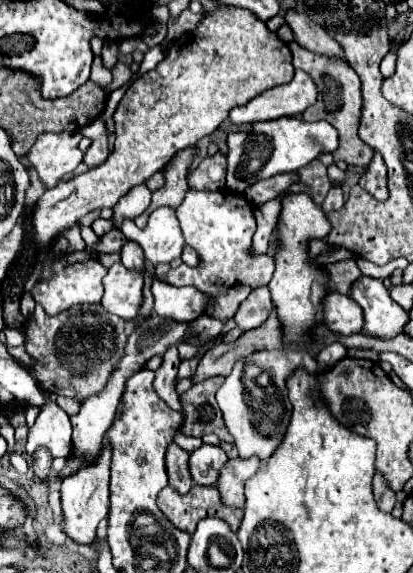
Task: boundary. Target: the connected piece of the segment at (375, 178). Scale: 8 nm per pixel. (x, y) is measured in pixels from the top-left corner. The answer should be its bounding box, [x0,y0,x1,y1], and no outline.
[359,154,389,200]

